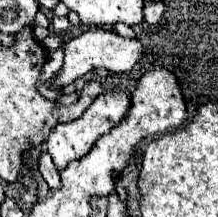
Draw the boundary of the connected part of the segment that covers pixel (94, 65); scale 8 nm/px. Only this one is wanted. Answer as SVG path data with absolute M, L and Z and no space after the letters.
M88 29L86 33L74 37L72 41L68 41L64 45L64 65L58 71L52 87L66 87L68 83L76 81L78 77L82 77L94 69L108 69L110 73L132 71L132 67L140 61L142 51L144 51L144 47L138 39L120 37L120 35L116 35L112 31L104 31L104 29Z

